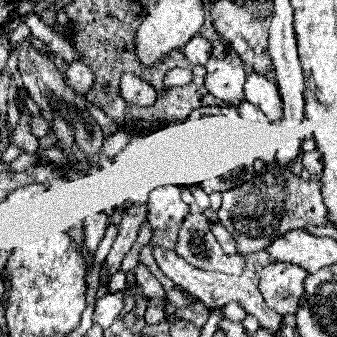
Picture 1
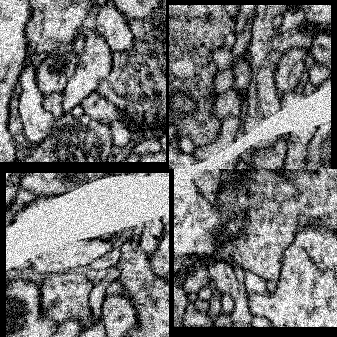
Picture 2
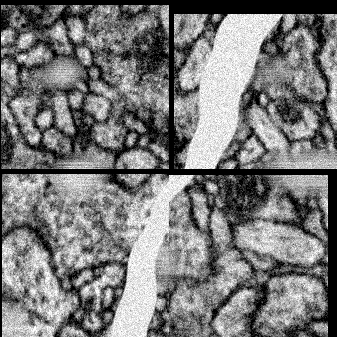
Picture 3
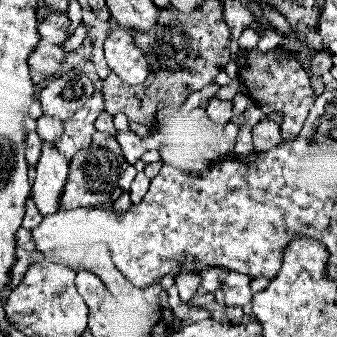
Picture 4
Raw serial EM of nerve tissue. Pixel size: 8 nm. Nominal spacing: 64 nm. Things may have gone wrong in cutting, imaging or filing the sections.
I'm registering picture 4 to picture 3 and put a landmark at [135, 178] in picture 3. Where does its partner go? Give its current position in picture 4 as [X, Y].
[192, 177]

